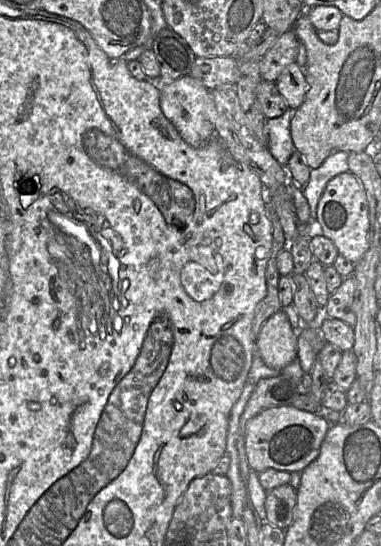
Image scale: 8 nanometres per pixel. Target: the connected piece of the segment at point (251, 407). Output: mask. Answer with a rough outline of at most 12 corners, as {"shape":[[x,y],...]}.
{"shape":[[280,375],[261,379],[240,417],[240,476],[251,471],[245,453],[247,422],[265,409],[290,405],[297,384]]}

